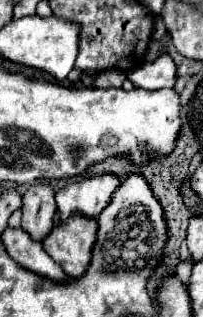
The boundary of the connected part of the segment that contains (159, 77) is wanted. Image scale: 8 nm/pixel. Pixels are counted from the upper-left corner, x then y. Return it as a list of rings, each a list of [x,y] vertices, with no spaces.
[[[161,54],[153,64],[141,64],[137,70],[131,70],[127,78],[145,90],[173,88],[177,82],[177,64],[169,54]]]

